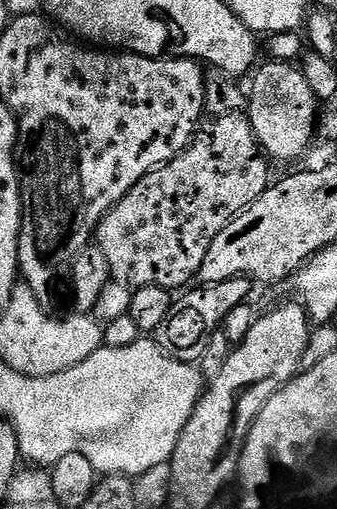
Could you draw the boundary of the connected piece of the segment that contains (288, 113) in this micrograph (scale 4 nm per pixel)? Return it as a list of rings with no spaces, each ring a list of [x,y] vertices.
[[[270,60],[264,64],[253,73],[254,81],[248,87],[250,121],[258,147],[271,161],[298,160],[305,154],[306,147],[316,140],[320,101],[297,63]]]

